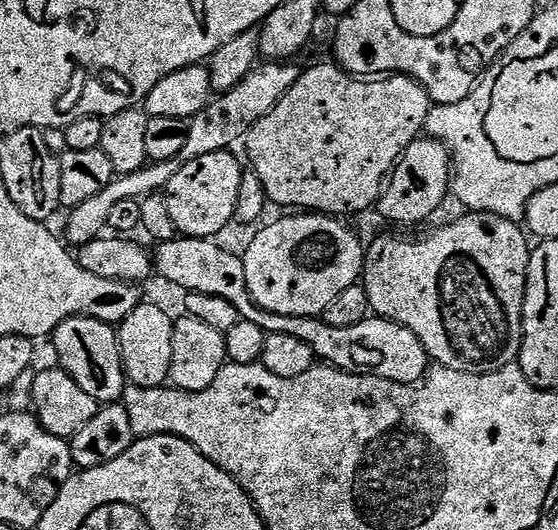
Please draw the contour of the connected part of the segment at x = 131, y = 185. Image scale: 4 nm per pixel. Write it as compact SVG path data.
M292 61L261 62L252 68L252 72L243 81L234 85L234 89L217 94L212 102L206 105L206 109L202 109L202 113L198 113L190 120L186 146L178 152L178 157L174 157L170 161L149 162L148 166L138 169L134 173L119 176L113 179L110 185L106 185L106 189L102 189L102 193L98 193L98 197L90 197L90 201L82 201L82 205L71 208L67 212L67 242L73 248L79 249L82 245L101 238L102 232L108 225L110 209L114 209L114 205L118 201L141 200L145 195L163 192L168 186L170 177L174 177L174 173L178 173L178 169L182 169L182 165L194 161L198 157L206 157L206 153L218 153L235 148L235 143L239 139L241 142L252 127L258 125L258 121L262 121L262 117L266 117L266 113L270 113L270 109L274 109L274 105L278 105L278 101L282 101L282 97L286 97L290 85L294 85L294 81L298 81L301 68L295 67L296 65Z

